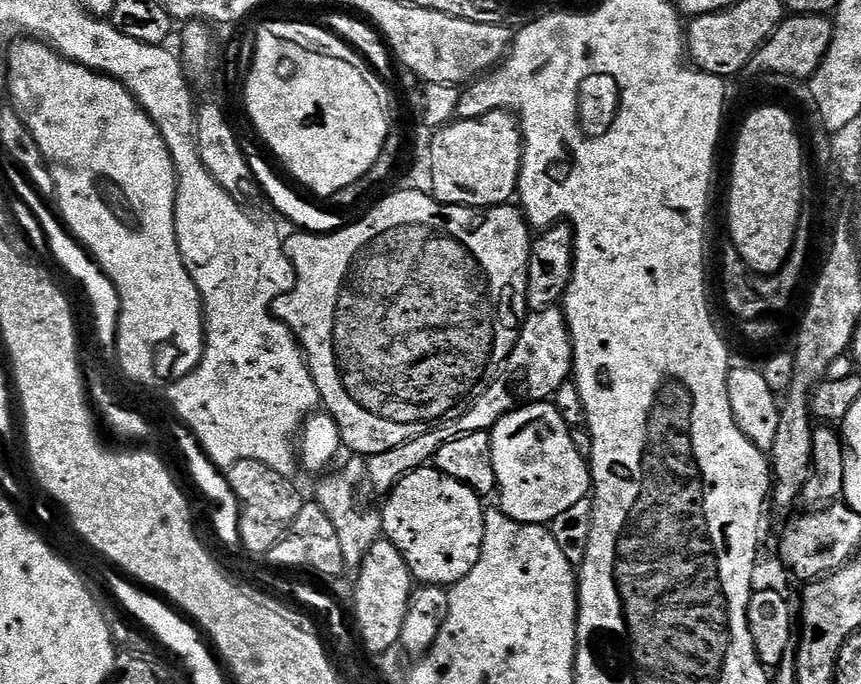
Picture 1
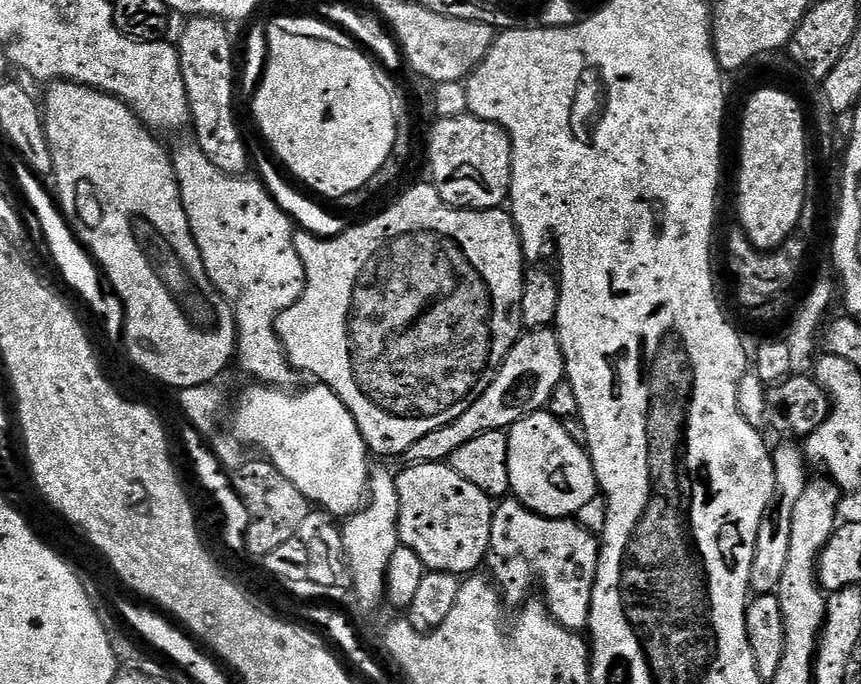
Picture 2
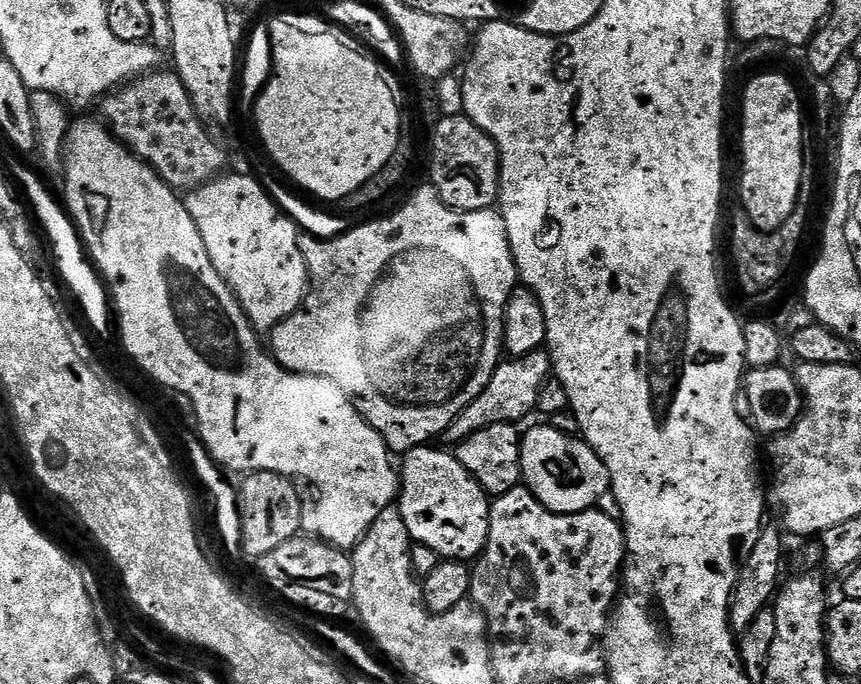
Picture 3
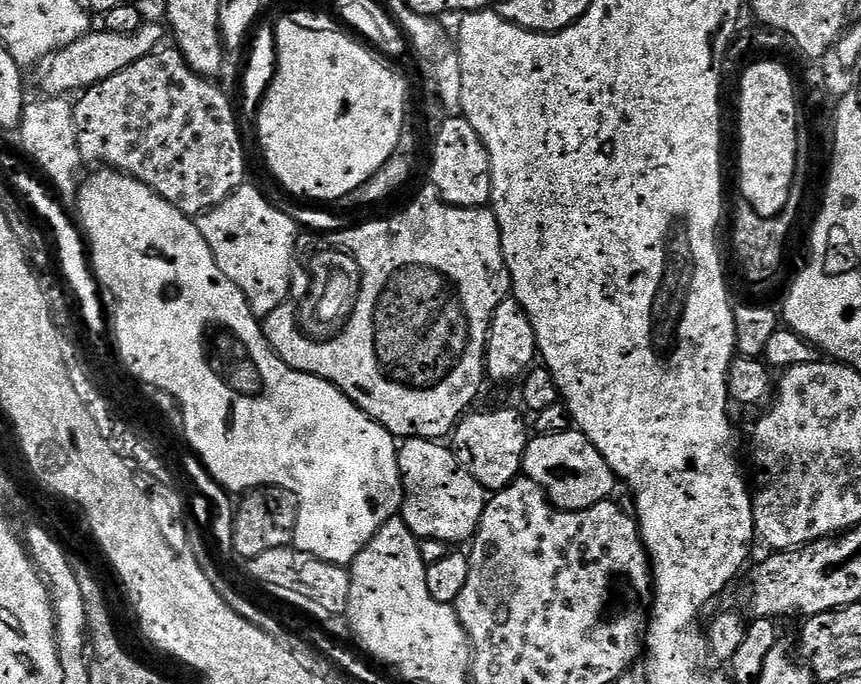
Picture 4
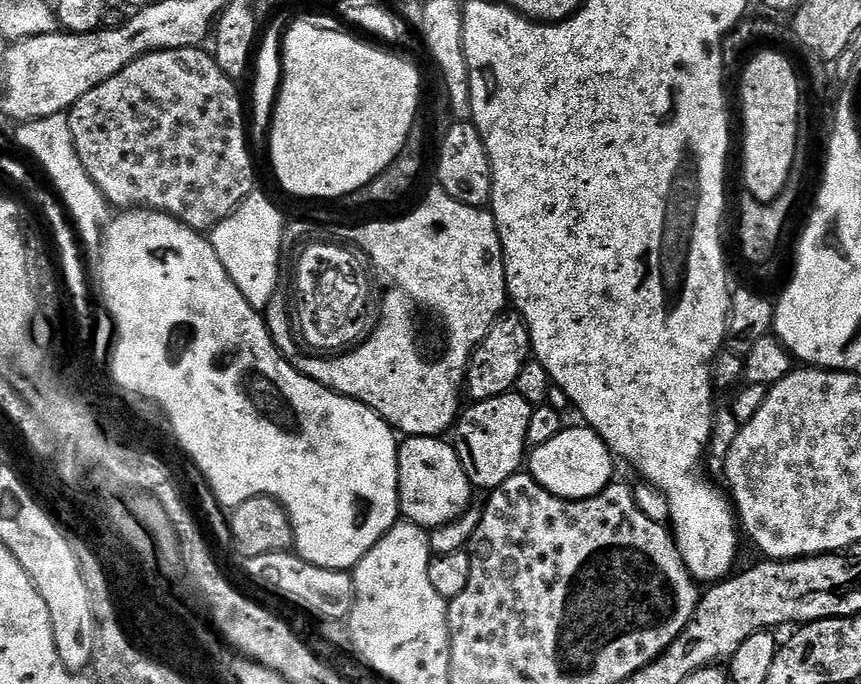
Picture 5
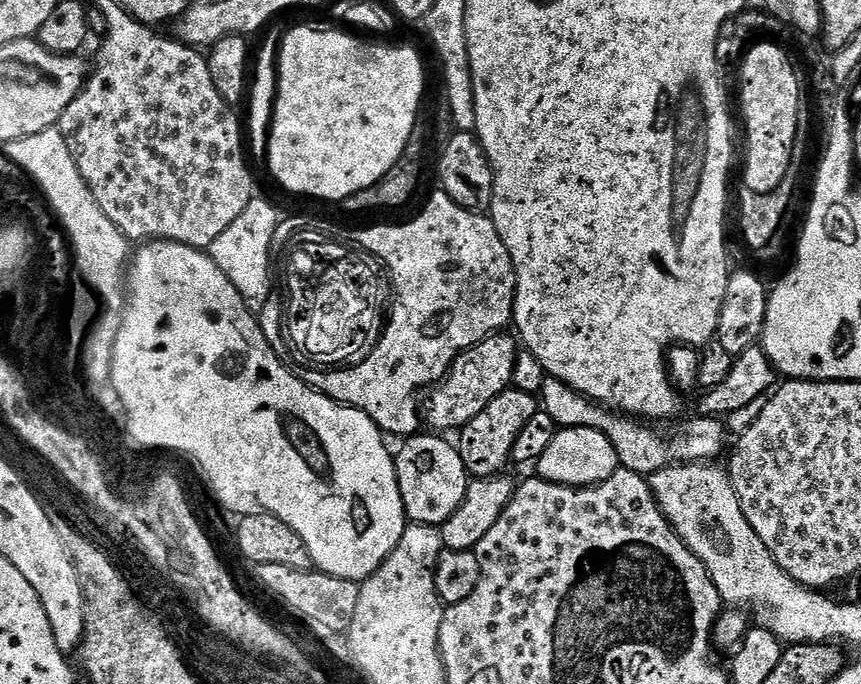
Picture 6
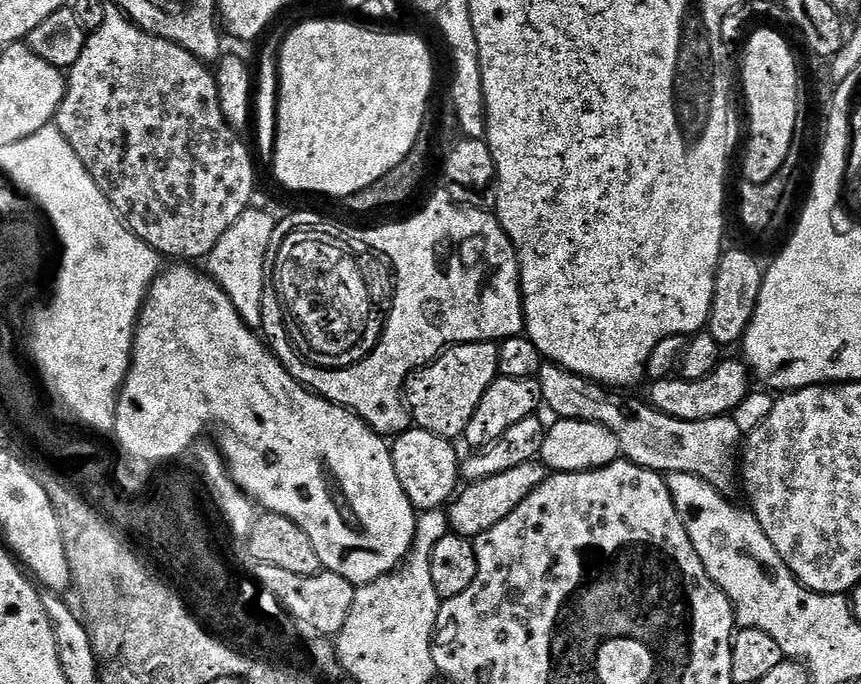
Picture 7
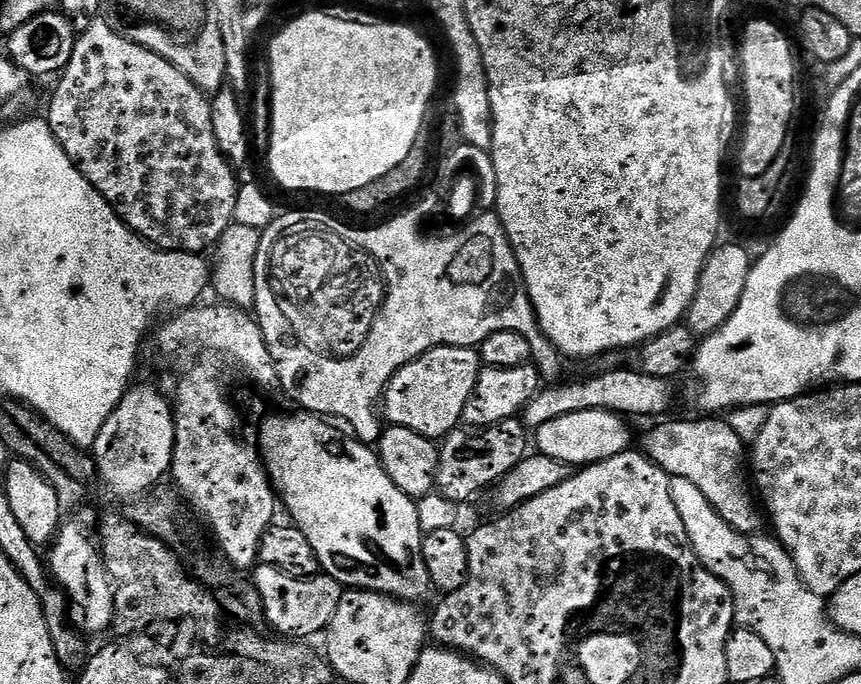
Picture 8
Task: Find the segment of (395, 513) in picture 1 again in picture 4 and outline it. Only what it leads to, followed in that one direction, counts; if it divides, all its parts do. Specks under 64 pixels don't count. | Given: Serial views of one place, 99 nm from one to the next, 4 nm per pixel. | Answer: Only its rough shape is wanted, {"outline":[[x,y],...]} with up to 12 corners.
{"outline":[[399,445],[402,519],[420,540],[471,541],[486,489],[451,447]]}

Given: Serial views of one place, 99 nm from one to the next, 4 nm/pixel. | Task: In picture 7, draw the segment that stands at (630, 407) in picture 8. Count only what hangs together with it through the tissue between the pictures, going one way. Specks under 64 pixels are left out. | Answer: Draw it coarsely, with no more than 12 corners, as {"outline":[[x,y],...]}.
{"outline":[[721,359],[706,378],[660,380],[647,403],[698,422],[748,397],[743,359]]}

